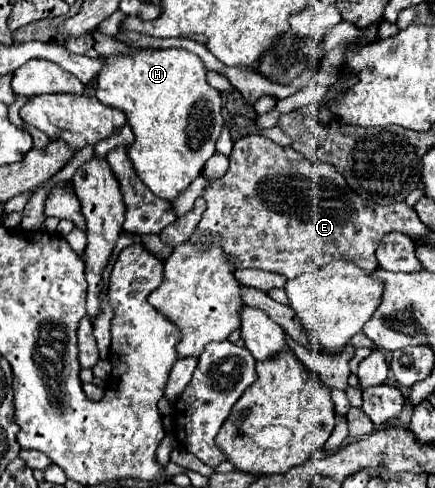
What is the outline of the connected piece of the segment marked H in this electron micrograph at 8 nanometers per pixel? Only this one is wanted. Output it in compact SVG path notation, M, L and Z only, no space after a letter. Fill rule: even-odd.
M144 49L132 55L106 57L106 67L98 75L96 97L100 103L120 109L132 127L136 141L128 147L128 157L140 181L166 201L174 201L202 173L206 161L216 153L214 145L222 133L220 91L206 83L206 67L198 55L186 49Z

